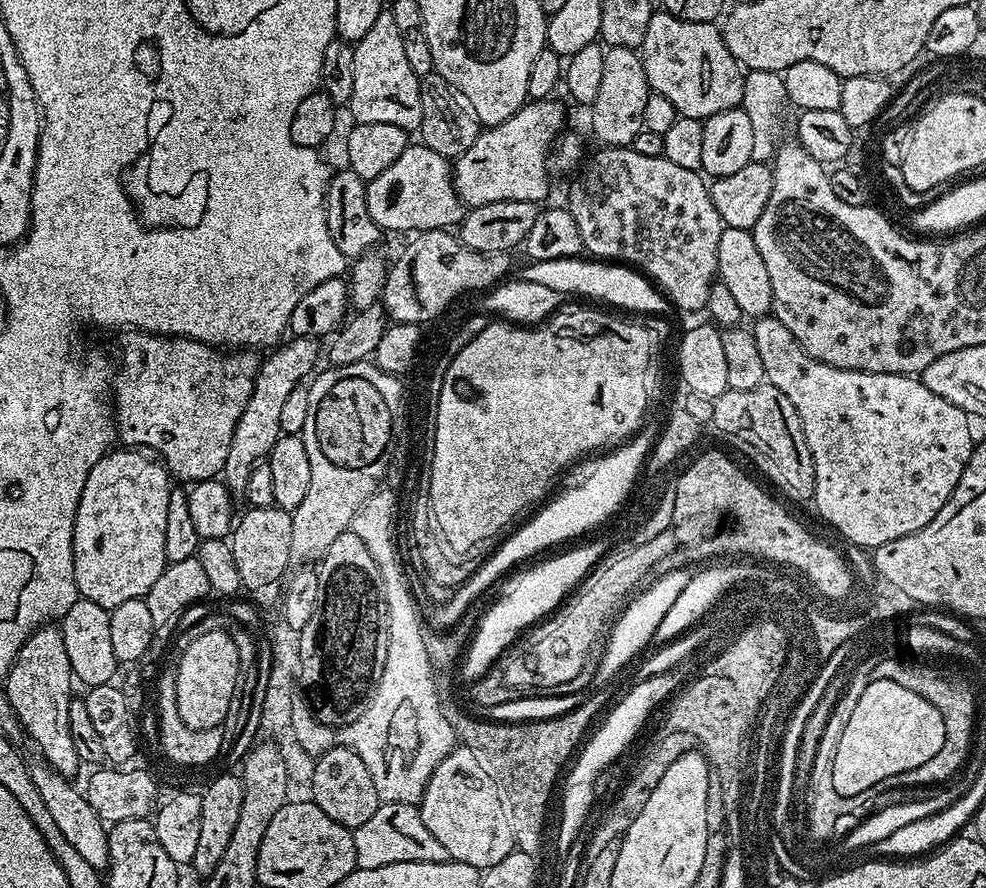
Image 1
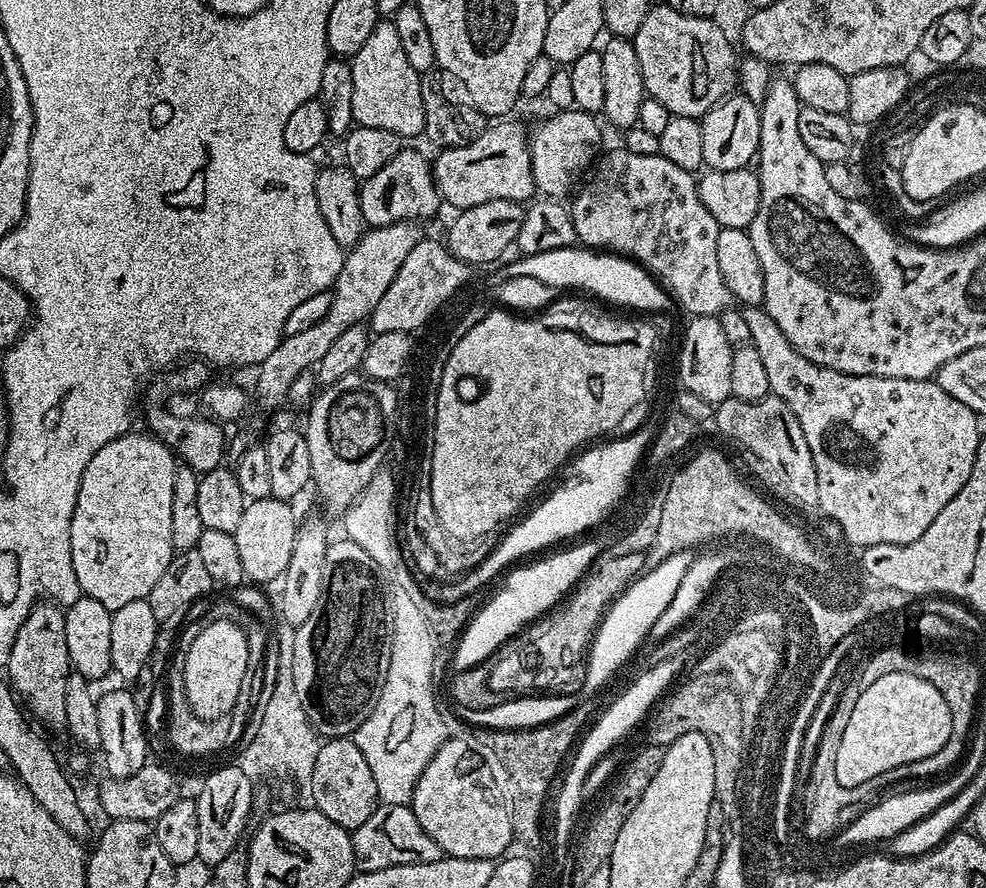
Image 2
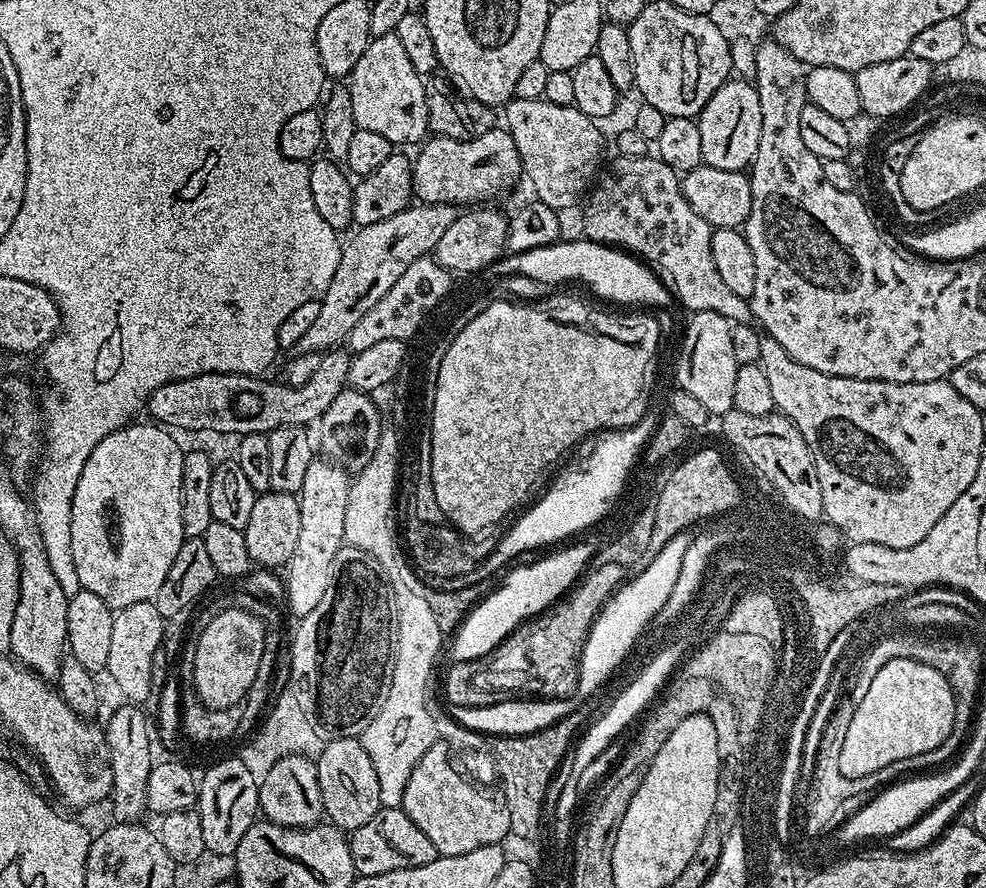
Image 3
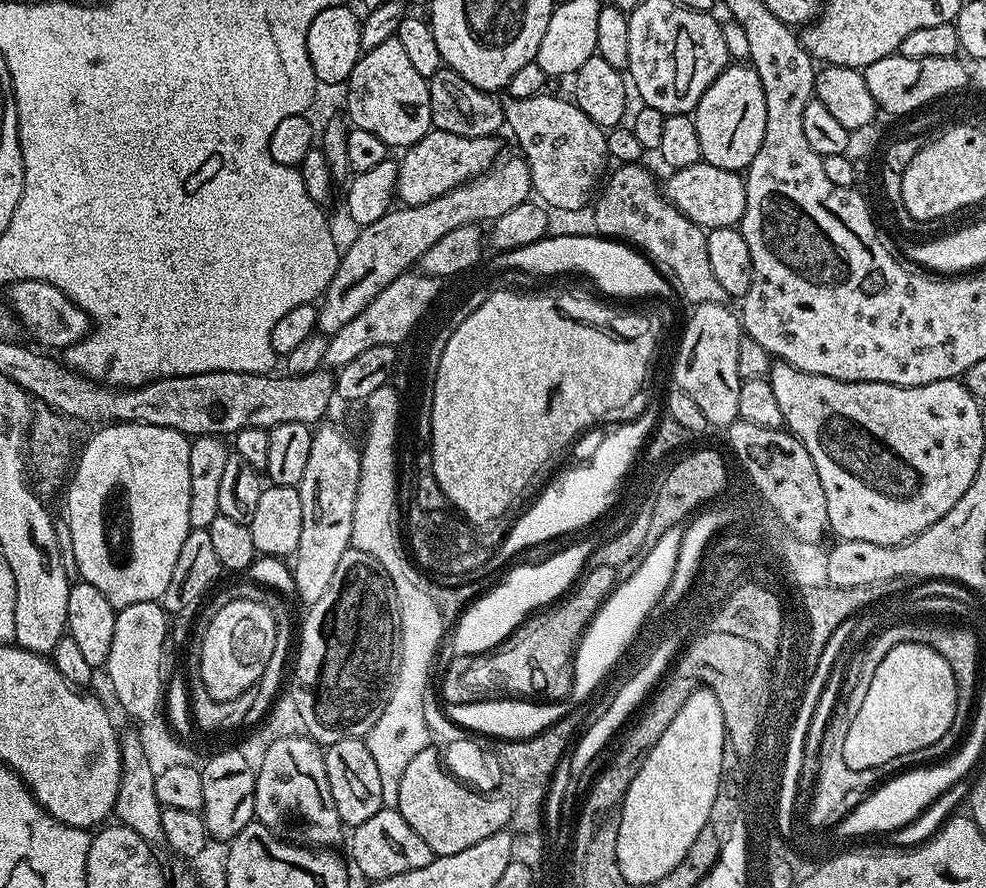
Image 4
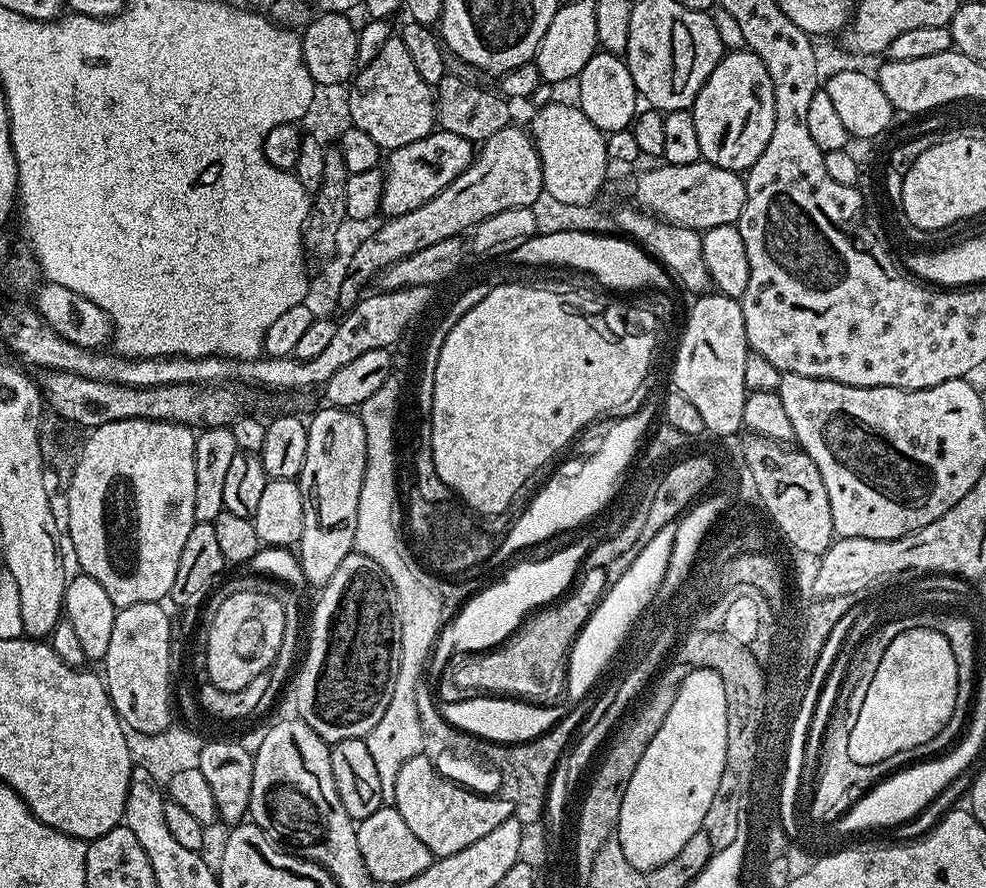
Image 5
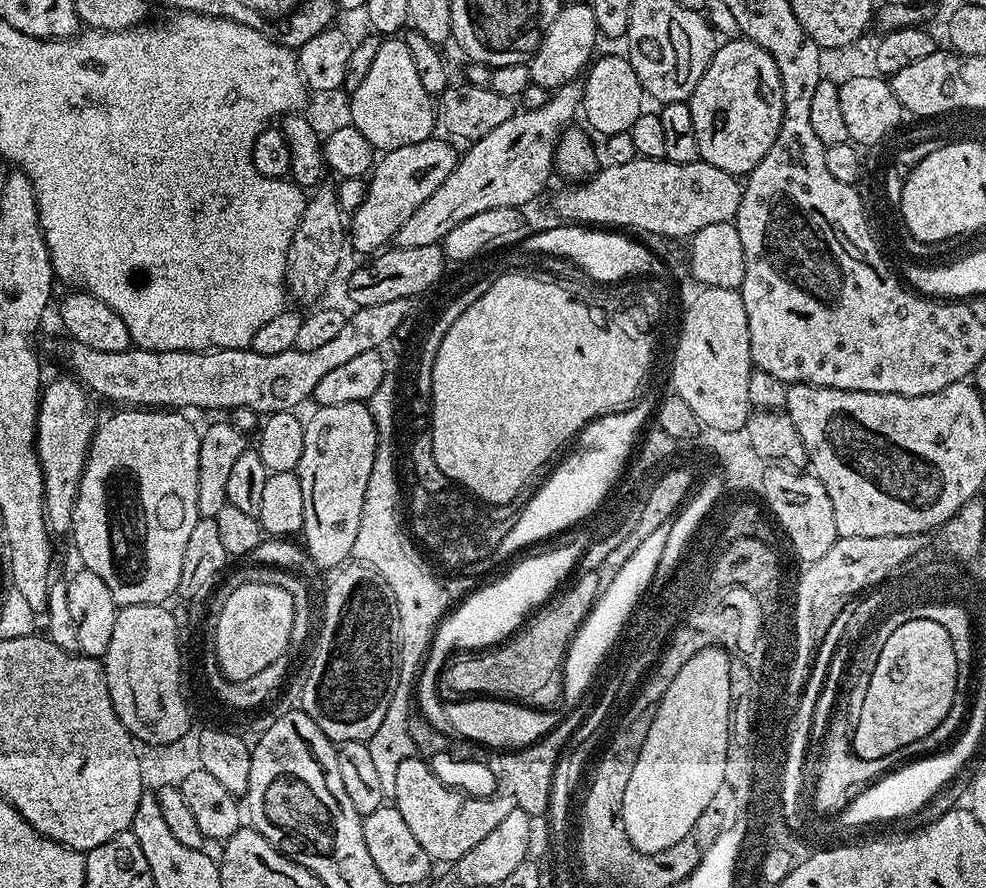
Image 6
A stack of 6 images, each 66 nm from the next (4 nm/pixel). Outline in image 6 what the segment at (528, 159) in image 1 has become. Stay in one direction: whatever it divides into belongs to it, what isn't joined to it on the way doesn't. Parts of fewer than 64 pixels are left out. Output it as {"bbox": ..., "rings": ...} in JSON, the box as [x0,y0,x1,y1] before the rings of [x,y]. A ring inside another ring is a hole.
{"bbox":[350,139,458,254],"rings":[[[436,139],[398,146],[375,161],[366,180],[362,206],[358,206],[358,210],[350,216],[350,244],[357,253],[376,254],[391,245],[402,222],[406,222],[406,218],[410,218],[410,214],[414,214],[414,210],[418,210],[418,206],[422,206],[422,202],[426,202],[426,198],[430,198],[430,194],[434,194],[446,178],[450,178],[458,159],[457,145],[447,139]]]}

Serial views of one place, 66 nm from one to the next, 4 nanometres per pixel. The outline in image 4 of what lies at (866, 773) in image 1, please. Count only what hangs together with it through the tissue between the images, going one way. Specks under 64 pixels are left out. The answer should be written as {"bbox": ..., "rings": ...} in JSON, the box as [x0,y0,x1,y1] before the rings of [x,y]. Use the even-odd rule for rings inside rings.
{"bbox":[842,641,956,773],"rings":[[[914,641],[900,644],[878,662],[878,670],[874,670],[874,678],[870,678],[870,690],[866,690],[866,698],[854,717],[846,738],[846,747],[842,758],[848,760],[850,770],[860,773],[867,768],[882,766],[892,758],[902,754],[922,750],[923,747],[934,746],[954,722],[956,708],[956,683],[954,670],[944,663],[941,656],[936,655],[930,645],[915,644]]]}

